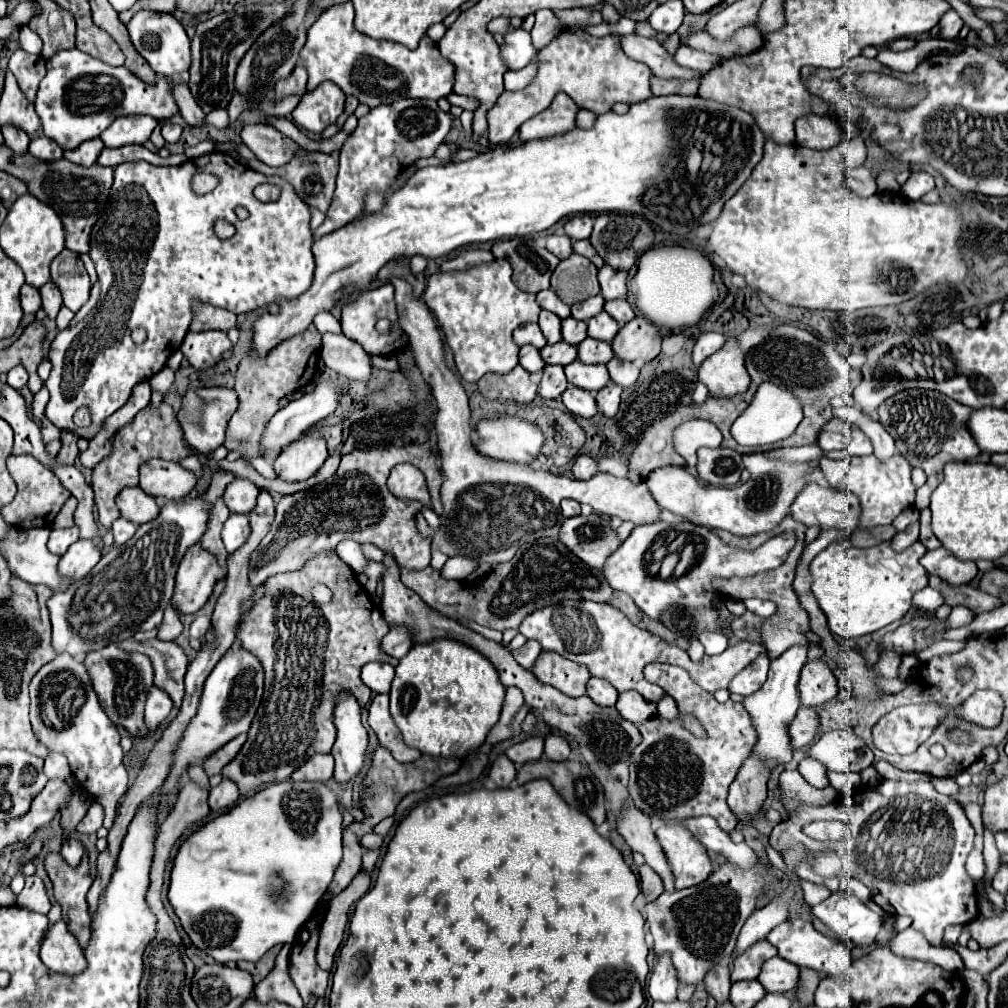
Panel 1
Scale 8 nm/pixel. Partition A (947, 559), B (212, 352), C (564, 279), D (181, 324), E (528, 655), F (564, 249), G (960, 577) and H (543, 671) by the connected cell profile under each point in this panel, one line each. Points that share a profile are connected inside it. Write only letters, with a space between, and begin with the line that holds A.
A G
B
C
D
E
F
H

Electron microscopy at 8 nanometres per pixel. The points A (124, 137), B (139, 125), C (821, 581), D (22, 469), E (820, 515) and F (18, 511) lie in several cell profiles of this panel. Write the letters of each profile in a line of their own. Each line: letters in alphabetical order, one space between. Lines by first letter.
A B
C
D F
E

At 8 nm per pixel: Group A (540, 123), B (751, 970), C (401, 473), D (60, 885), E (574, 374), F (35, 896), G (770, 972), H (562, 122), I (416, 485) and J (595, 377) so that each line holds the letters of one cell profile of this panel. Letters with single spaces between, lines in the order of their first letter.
A H
B
C I
D
E J
F
G

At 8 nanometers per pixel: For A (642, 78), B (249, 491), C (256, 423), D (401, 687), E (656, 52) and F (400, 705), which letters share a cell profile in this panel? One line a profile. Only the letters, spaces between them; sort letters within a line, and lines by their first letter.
A
B
C
D F
E

